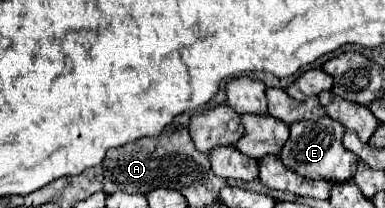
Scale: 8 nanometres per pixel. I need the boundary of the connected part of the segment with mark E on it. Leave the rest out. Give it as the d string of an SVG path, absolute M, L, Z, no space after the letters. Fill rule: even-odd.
M331 117L293 123L291 135L289 135L283 151L279 153L279 157L285 163L285 167L289 167L291 171L295 171L307 179L325 179L325 181L333 181L333 183L351 181L355 175L359 157L343 147L343 143L341 143L343 133L345 133L345 129L341 127L341 123L333 121Z

